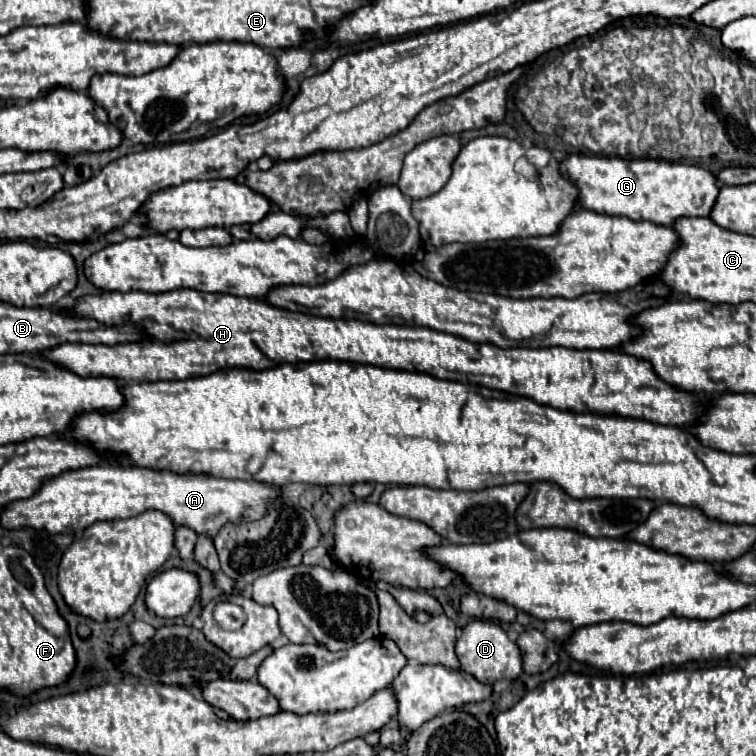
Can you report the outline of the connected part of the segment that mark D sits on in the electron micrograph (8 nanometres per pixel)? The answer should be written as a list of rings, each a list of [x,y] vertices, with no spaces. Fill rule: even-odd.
[[[490,620],[468,622],[456,642],[456,654],[462,664],[460,668],[484,684],[494,684],[498,680],[514,680],[522,672],[522,658],[518,646],[508,640],[506,632],[498,624]]]

